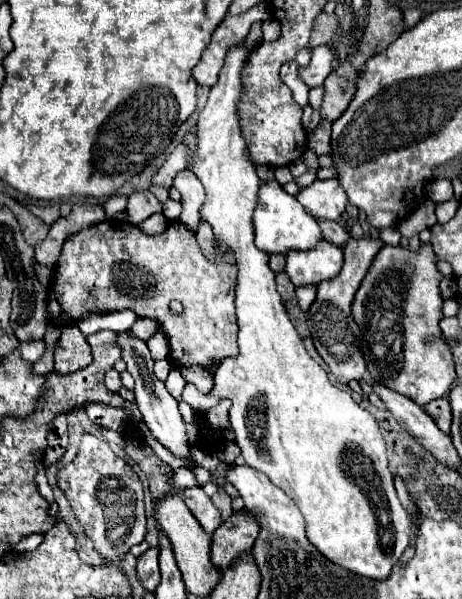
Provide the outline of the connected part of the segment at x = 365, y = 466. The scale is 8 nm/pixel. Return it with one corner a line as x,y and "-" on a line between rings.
238,45
228,51
226,63
220,71
218,83
210,89
208,103
200,111
196,125
196,155
188,165
206,189
206,201
200,207
200,219
206,221
218,239
222,253
232,253
238,267
236,283
236,315
240,325
238,355
224,359
214,373
214,386
210,394
200,393
187,383
182,399
196,410
208,410
223,399
232,400
230,421
236,433
236,443
242,449
246,465
264,473
276,487
280,487
302,511
306,519
306,535
310,543
326,555
332,563
368,579
386,579
398,563
404,549
410,545
412,523
406,509
400,505
392,473
386,461
384,437
372,413
362,409
350,393
338,389
326,377
326,371
308,355
294,323
288,317
284,301
276,291
276,273
268,267
270,255
260,251
254,243
252,211
258,199
260,179
252,161
244,155
246,143
242,139
240,123
236,117
236,103
242,93
240,71
248,57
248,49

